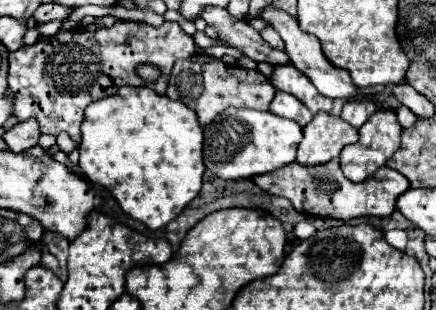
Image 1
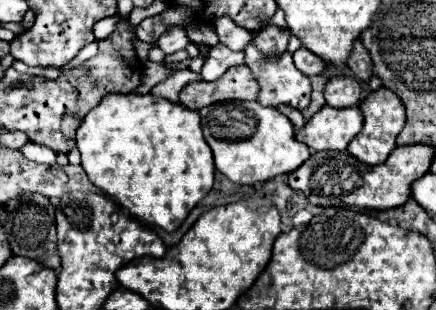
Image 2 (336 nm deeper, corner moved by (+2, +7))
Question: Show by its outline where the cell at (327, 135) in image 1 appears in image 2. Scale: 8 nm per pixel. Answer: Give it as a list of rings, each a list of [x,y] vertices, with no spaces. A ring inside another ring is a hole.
[[[330,108],[316,112],[296,134],[310,150],[346,150],[348,142],[362,130],[360,108]]]

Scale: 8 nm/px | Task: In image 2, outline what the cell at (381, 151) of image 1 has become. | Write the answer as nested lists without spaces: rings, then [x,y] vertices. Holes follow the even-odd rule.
[[[380,88],[366,96],[366,100],[360,104],[360,110],[364,114],[364,126],[362,126],[360,134],[348,144],[348,152],[368,166],[378,166],[378,164],[386,162],[390,152],[396,148],[396,136],[402,132],[402,128],[406,124],[404,106],[392,90]]]

